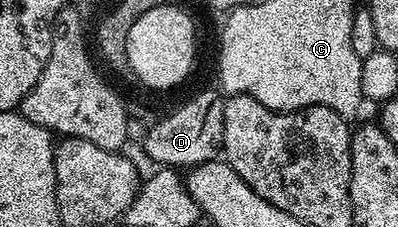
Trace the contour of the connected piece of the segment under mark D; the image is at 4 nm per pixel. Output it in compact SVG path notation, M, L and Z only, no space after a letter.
M202 91L195 99L188 98L175 107L176 119L167 120L151 126L146 135L146 155L154 165L173 167L175 169L193 169L202 163L208 163L219 158L224 137L224 99L214 91Z

